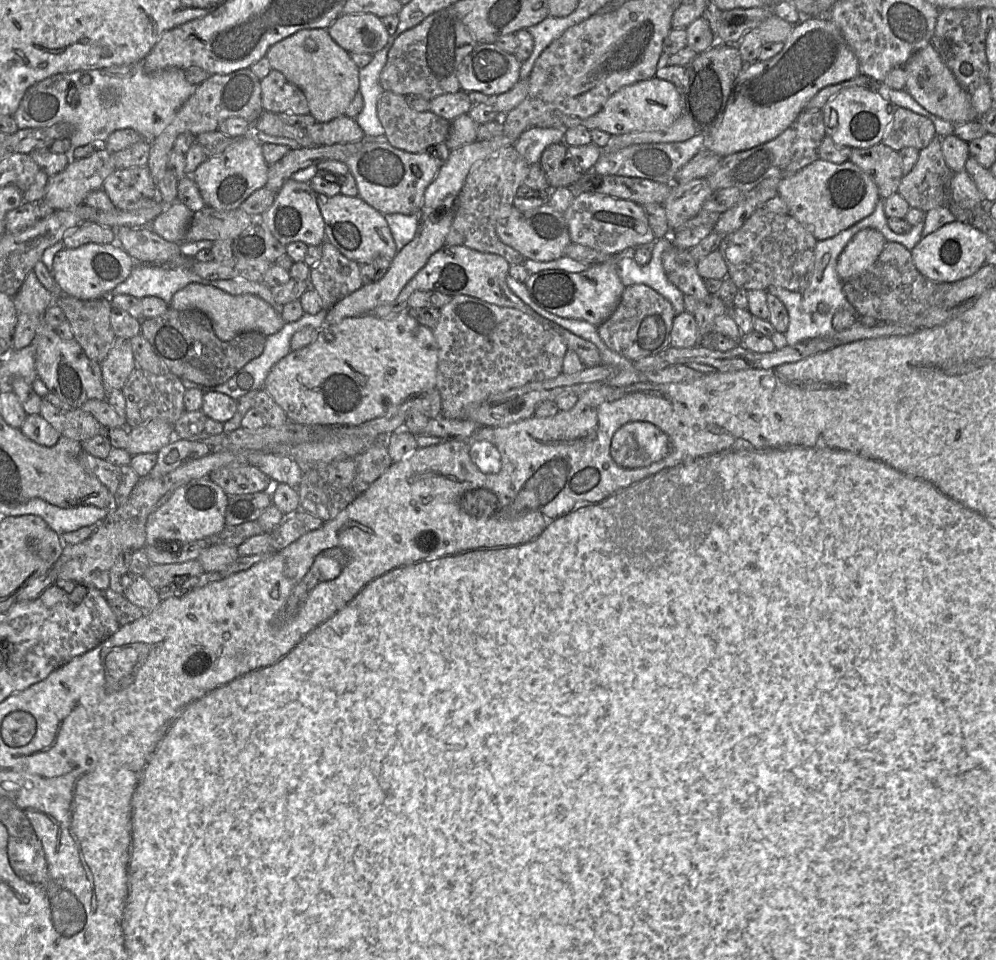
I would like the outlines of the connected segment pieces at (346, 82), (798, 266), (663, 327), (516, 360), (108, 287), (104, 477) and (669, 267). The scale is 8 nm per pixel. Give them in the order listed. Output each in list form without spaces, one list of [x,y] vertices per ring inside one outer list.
[[[327,29],[299,31],[272,45],[265,56],[271,69],[280,71],[303,91],[310,114],[317,122],[328,122],[343,116],[359,91],[359,68],[349,53],[332,39]]]
[[[759,207],[737,231],[726,235],[718,251],[728,269],[729,278],[739,290],[767,290],[771,286],[804,292],[810,285],[815,262],[815,237],[791,215],[780,215]]]
[[[633,284],[625,287],[617,308],[597,330],[609,349],[634,362],[671,347],[675,316],[672,304],[665,297],[648,286]]]
[[[466,295],[452,297],[440,309],[440,319],[433,333],[438,343],[436,389],[441,395],[441,415],[450,419],[463,419],[470,408],[498,393],[556,378],[562,373],[563,360],[569,349],[557,331],[520,310],[500,307]]]
[[[87,243],[77,248],[63,248],[53,259],[51,273],[64,295],[82,300],[97,299],[109,294],[127,279],[136,262],[117,243]]]
[[[82,450],[81,465],[104,484],[112,495],[112,507],[121,505],[137,485],[140,477],[128,465],[113,465]]]
[[[675,246],[663,254],[663,267],[668,279],[684,294],[705,300],[709,293],[705,280],[697,271],[697,263],[689,250],[681,250]]]

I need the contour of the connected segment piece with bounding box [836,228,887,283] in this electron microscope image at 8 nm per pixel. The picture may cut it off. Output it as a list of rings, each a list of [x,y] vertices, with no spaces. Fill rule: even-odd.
[[[866,228],[857,232],[838,257],[836,271],[842,283],[856,278],[879,257],[886,244],[877,230]]]

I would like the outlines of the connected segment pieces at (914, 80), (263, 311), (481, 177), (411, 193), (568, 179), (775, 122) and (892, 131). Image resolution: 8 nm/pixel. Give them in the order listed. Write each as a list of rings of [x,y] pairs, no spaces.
[[[932,43],[916,51],[905,64],[906,85],[905,90],[925,110],[931,114],[959,125],[978,120],[979,117],[972,107],[969,94],[964,90],[952,72],[944,64]]]
[[[191,283],[178,290],[169,307],[176,310],[197,309],[205,313],[211,321],[216,336],[229,341],[242,332],[257,331],[265,336],[278,332],[285,322],[280,307],[270,304],[253,294],[232,295],[214,286]]]
[[[508,146],[495,156],[475,165],[454,203],[454,221],[447,235],[446,245],[463,246],[482,253],[497,254],[510,265],[522,265],[526,259],[498,238],[496,225],[504,211],[508,211],[513,206],[515,195],[529,168],[530,165],[514,146]]]
[[[371,138],[370,142],[346,160],[355,178],[358,196],[384,215],[391,213],[419,214],[424,193],[448,159],[450,149],[438,144],[420,153],[409,153],[391,146],[385,138]]]
[[[564,142],[548,146],[541,155],[539,165],[544,170],[551,189],[573,188],[583,175],[570,157],[568,146]]]
[[[803,17],[794,25],[783,49],[767,61],[745,64],[735,79],[721,123],[707,136],[707,148],[720,157],[749,150],[775,139],[806,109],[807,103],[823,88],[856,78],[860,74],[857,58],[839,29],[827,17]]]
[[[897,108],[882,144],[899,152],[903,148],[921,150],[936,136],[931,120],[908,109]]]

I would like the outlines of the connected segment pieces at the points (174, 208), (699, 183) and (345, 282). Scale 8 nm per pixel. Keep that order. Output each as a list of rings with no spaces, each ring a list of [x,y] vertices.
[[[181,201],[167,205],[151,223],[151,229],[159,236],[173,243],[185,241],[185,235],[194,212]]]
[[[706,178],[673,183],[671,192],[664,202],[669,228],[674,230],[695,217],[713,192]]]
[[[328,241],[321,244],[320,261],[310,269],[309,285],[319,294],[324,310],[358,290],[364,283],[359,264],[345,257]]]

